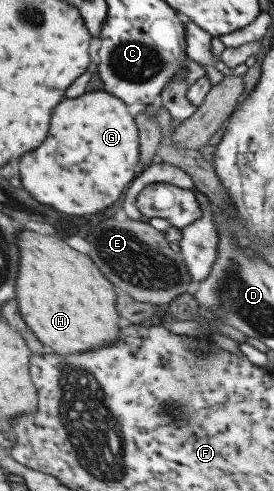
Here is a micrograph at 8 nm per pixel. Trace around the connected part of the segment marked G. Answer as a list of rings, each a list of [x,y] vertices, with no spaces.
[[[90,92],[80,98],[64,100],[58,108],[54,108],[46,142],[42,142],[38,150],[24,154],[20,160],[20,178],[24,190],[28,190],[34,200],[52,206],[58,212],[82,216],[98,212],[118,200],[124,186],[130,184],[136,174],[138,154],[138,128],[128,106],[106,92]]]

